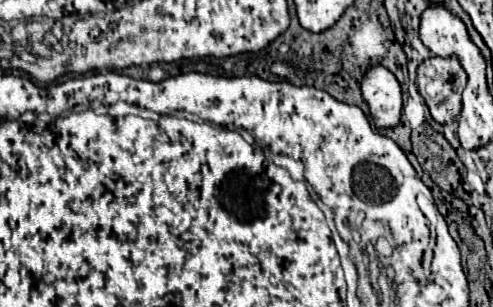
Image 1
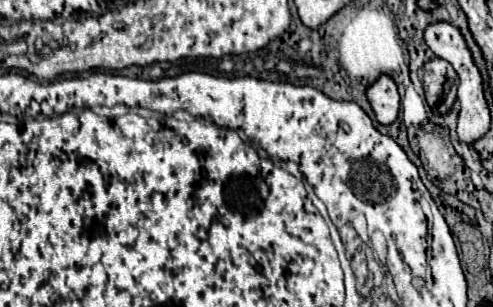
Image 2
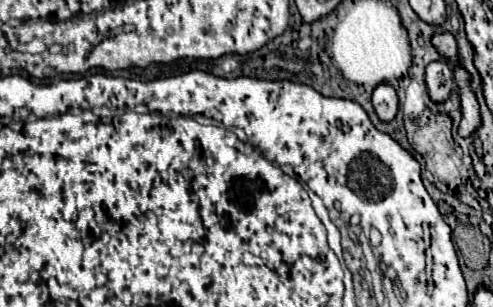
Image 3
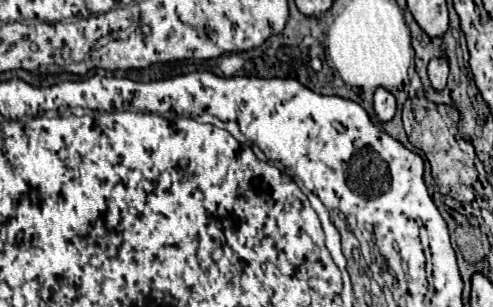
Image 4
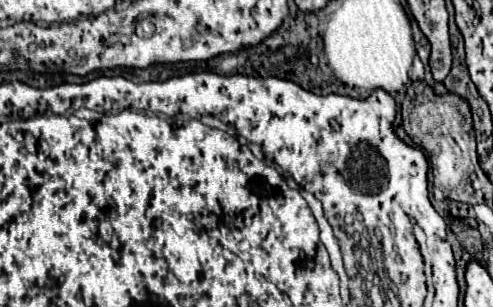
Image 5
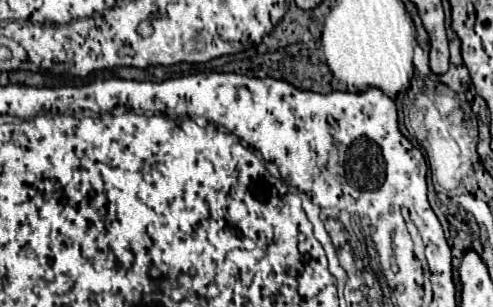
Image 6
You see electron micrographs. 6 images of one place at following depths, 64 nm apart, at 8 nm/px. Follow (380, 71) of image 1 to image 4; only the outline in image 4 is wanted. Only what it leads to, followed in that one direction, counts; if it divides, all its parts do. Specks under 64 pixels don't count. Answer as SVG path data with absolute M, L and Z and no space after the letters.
M378 88L376 92L374 92L373 110L380 123L390 122L396 114L396 109L396 99L388 90Z

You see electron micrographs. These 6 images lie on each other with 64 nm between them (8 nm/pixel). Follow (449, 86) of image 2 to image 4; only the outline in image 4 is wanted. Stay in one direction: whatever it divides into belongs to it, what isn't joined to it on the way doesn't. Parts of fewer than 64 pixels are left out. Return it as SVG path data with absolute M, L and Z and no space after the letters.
M432 58L428 64L428 76L436 90L442 90L446 86L448 78L448 60L446 58Z

